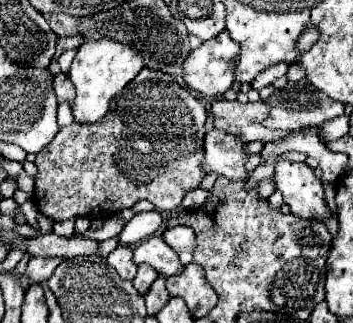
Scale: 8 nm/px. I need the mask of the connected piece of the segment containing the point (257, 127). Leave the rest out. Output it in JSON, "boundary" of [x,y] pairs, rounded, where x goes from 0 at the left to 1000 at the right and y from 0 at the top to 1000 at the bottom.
{"boundary":[[[612,307],[595,325],[595,344],[606,356],[606,393],[680,424],[697,443],[703,437],[754,443],[754,437],[788,437],[816,424],[816,412],[782,406],[782,430],[776,430],[776,406],[748,387],[748,368],[765,356],[765,325],[754,325],[748,313],[680,319],[674,307],[663,313]]]}

